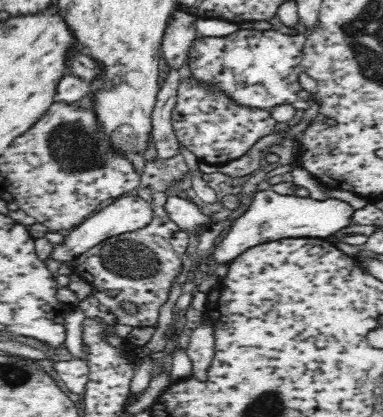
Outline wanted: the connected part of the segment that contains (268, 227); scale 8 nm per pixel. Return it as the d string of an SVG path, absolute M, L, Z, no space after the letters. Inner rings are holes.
M274 191L252 192L246 211L231 225L228 234L212 249L218 263L234 261L246 249L263 243L286 238L326 238L352 225L354 208L344 199L317 201L310 197L296 197L294 194L278 194Z

